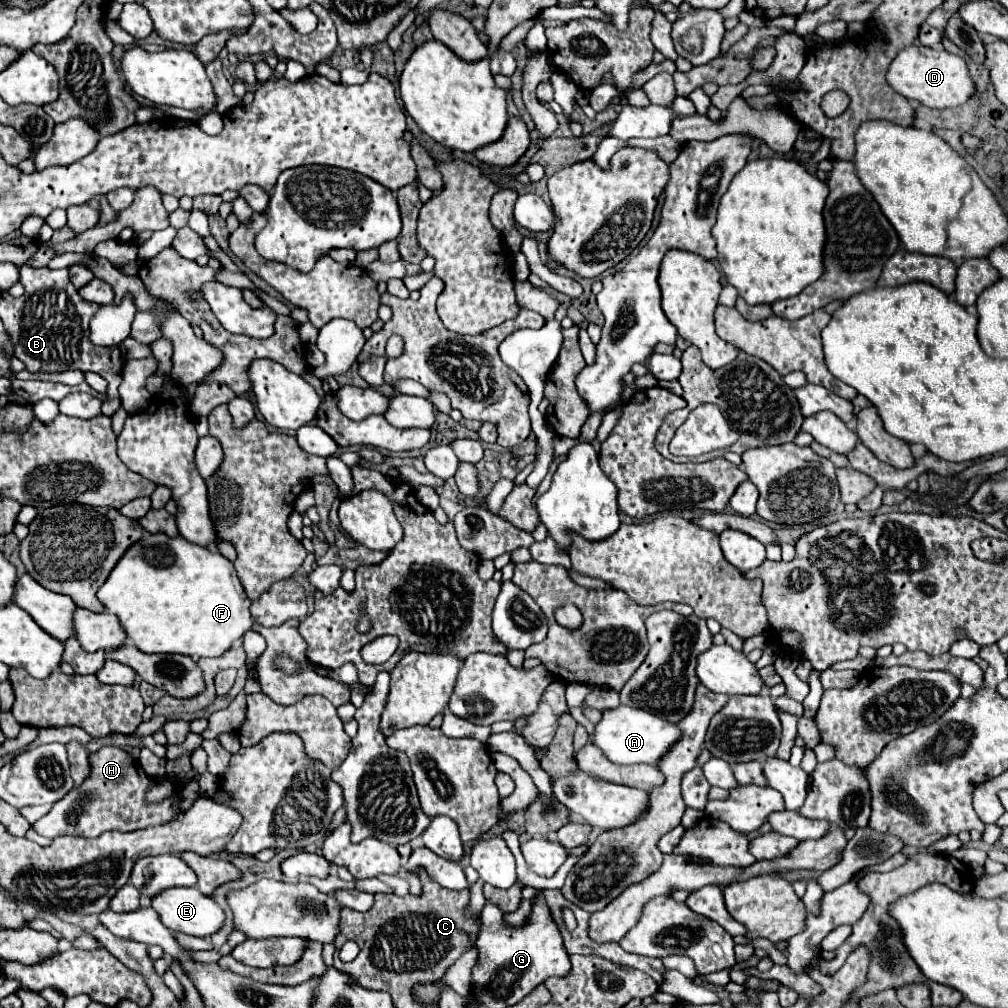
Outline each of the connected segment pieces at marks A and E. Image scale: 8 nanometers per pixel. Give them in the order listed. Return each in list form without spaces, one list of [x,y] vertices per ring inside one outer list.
[[[623,704],[615,710],[603,712],[603,720],[595,726],[595,746],[599,746],[603,754],[607,754],[607,758],[617,764],[657,766],[657,762],[677,744],[679,738],[681,738],[681,730],[677,724],[665,722],[663,718],[643,708],[629,708]]]
[[[197,888],[165,890],[151,902],[167,928],[191,936],[213,936],[225,924],[223,908]]]

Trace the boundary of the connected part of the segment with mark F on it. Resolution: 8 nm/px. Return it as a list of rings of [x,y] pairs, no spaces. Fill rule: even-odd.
[[[145,532],[143,540],[127,550],[119,564],[111,570],[107,582],[99,590],[101,604],[119,616],[129,642],[145,654],[185,654],[197,658],[217,658],[227,652],[235,640],[251,630],[251,600],[247,598],[233,564],[209,548],[187,542],[181,536],[169,538],[165,534]]]

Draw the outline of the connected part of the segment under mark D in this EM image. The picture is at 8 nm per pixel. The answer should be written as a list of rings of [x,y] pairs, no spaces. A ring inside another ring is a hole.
[[[909,46],[907,50],[899,52],[899,56],[889,66],[887,82],[893,86],[895,92],[905,96],[907,100],[917,100],[923,106],[939,110],[961,106],[975,94],[975,82],[969,76],[963,58],[947,50],[925,46]]]

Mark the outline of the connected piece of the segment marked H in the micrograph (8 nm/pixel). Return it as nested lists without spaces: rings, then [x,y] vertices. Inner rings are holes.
[[[101,748],[91,754],[91,778],[79,786],[79,790],[71,790],[67,798],[53,804],[51,812],[33,824],[33,830],[47,838],[57,836],[85,836],[95,838],[107,830],[131,832],[147,826],[159,826],[159,822],[169,822],[175,814],[179,814],[179,796],[163,800],[161,804],[145,804],[145,790],[153,784],[137,760],[133,760],[123,748]]]

